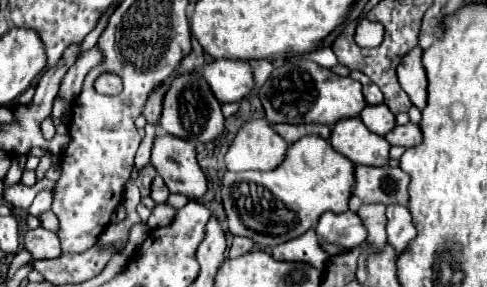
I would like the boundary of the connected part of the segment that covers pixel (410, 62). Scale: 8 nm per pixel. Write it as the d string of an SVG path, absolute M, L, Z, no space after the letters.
M415 46L411 52L407 52L399 66L397 66L397 76L399 82L403 86L403 90L409 94L411 102L423 110L427 104L427 76L425 76L425 68L421 64L421 54L423 50L419 46Z

